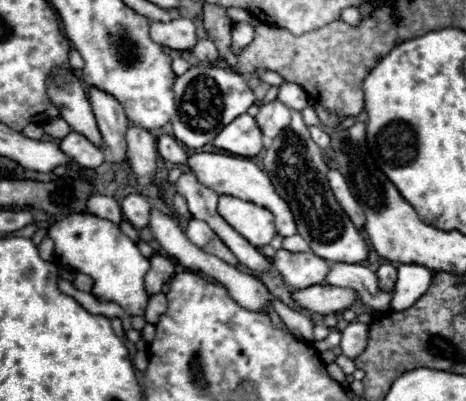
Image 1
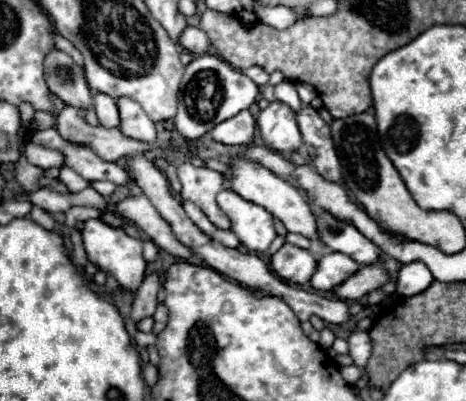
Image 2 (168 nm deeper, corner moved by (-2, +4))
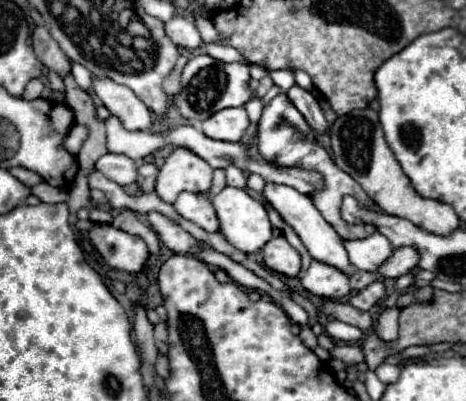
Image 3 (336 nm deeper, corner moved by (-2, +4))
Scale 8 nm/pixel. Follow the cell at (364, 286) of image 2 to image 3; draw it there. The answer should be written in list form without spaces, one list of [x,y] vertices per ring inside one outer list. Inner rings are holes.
[[[404,246],[404,248],[396,248],[394,254],[382,264],[382,268],[378,270],[380,274],[384,274],[386,278],[398,278],[402,274],[408,274],[416,264],[418,264],[420,256],[416,248]]]

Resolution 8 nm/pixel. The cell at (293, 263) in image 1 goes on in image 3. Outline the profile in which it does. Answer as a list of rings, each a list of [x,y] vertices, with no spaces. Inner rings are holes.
[[[274,236],[266,242],[266,246],[262,248],[262,254],[266,254],[266,266],[278,274],[284,276],[298,276],[300,272],[300,254],[286,242],[286,238]]]

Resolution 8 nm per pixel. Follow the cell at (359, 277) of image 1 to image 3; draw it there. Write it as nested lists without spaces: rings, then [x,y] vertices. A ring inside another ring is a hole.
[[[312,260],[310,268],[300,278],[300,282],[306,292],[326,300],[340,300],[350,294],[348,276],[318,260]]]

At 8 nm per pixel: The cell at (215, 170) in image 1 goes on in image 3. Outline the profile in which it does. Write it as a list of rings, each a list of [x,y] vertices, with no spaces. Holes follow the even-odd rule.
[[[268,182],[266,188],[264,188],[264,196],[276,208],[276,212],[282,216],[282,220],[294,228],[294,232],[300,236],[302,244],[308,248],[308,252],[310,252],[310,256],[314,260],[322,260],[324,264],[330,264],[330,266],[338,268],[340,272],[352,274],[352,264],[350,264],[350,260],[346,256],[346,248],[342,244],[342,238],[324,220],[324,216],[318,212],[318,208],[312,204],[312,200],[306,194],[290,188],[290,186]]]

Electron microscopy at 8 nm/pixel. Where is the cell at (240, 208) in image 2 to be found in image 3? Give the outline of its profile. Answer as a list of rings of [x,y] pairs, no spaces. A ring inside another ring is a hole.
[[[226,186],[218,196],[212,198],[212,204],[214,204],[218,220],[220,220],[220,232],[240,252],[244,252],[244,254],[258,252],[272,238],[272,226],[270,226],[266,208],[258,200],[254,200],[246,190]]]

